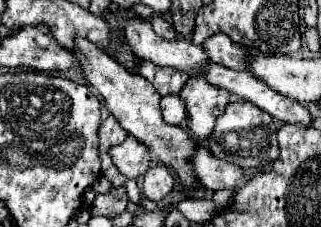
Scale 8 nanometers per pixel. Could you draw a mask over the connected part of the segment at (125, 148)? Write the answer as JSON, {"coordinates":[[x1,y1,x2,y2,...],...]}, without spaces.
{"coordinates":[[127,136,123,144,111,148,111,158,113,158,113,164,117,166,117,170,123,176,133,178,133,180,143,176,151,162,149,148,133,136]]}

